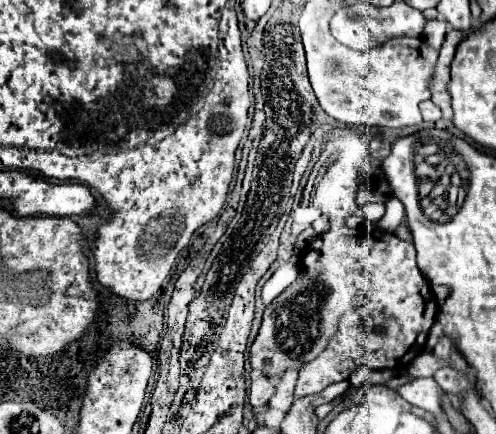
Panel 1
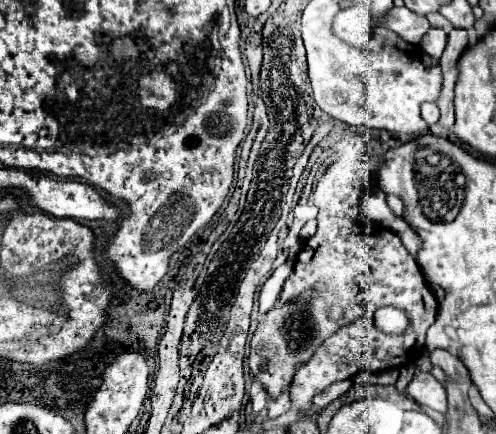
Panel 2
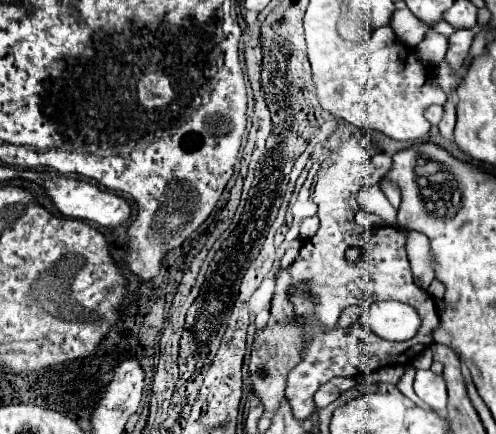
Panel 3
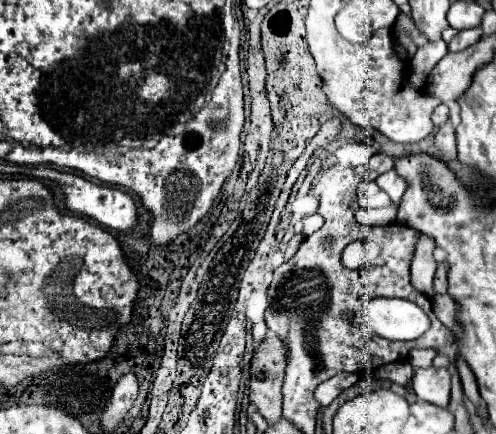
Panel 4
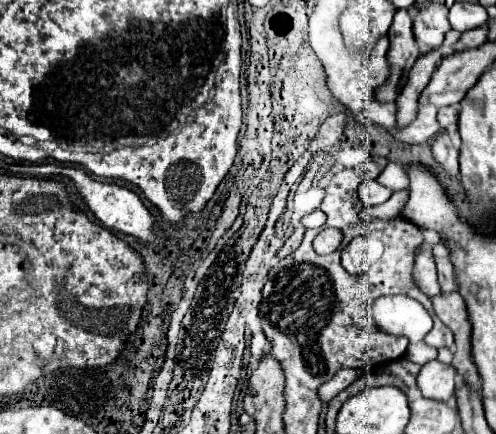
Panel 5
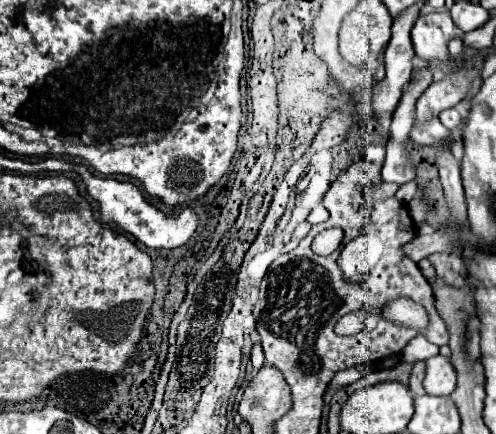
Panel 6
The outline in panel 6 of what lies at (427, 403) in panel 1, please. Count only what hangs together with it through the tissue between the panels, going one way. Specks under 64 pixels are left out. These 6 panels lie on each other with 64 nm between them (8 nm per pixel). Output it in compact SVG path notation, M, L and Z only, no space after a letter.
M434 356L426 360L424 388L432 396L448 396L456 388L456 372L446 356Z

